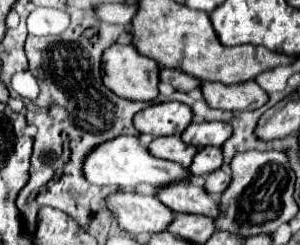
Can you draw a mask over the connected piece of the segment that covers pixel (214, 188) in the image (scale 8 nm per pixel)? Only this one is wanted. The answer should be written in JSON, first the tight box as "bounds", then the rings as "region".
{"bounds":[203,169,231,199],"region":[[[217,169],[217,171],[207,175],[203,187],[209,193],[209,197],[217,199],[225,191],[225,185],[229,185],[229,181],[231,181],[231,175],[227,171],[223,171],[223,169]]]}

